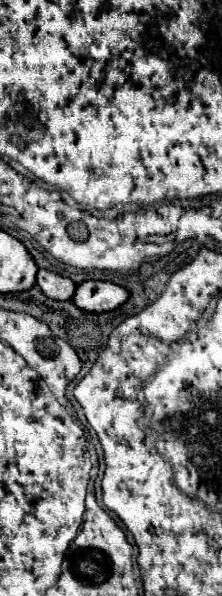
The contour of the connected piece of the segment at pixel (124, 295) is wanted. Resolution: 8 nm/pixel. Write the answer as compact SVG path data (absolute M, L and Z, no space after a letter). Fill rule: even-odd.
M84 281L76 287L72 303L88 313L104 313L120 307L128 299L128 291L108 281Z

